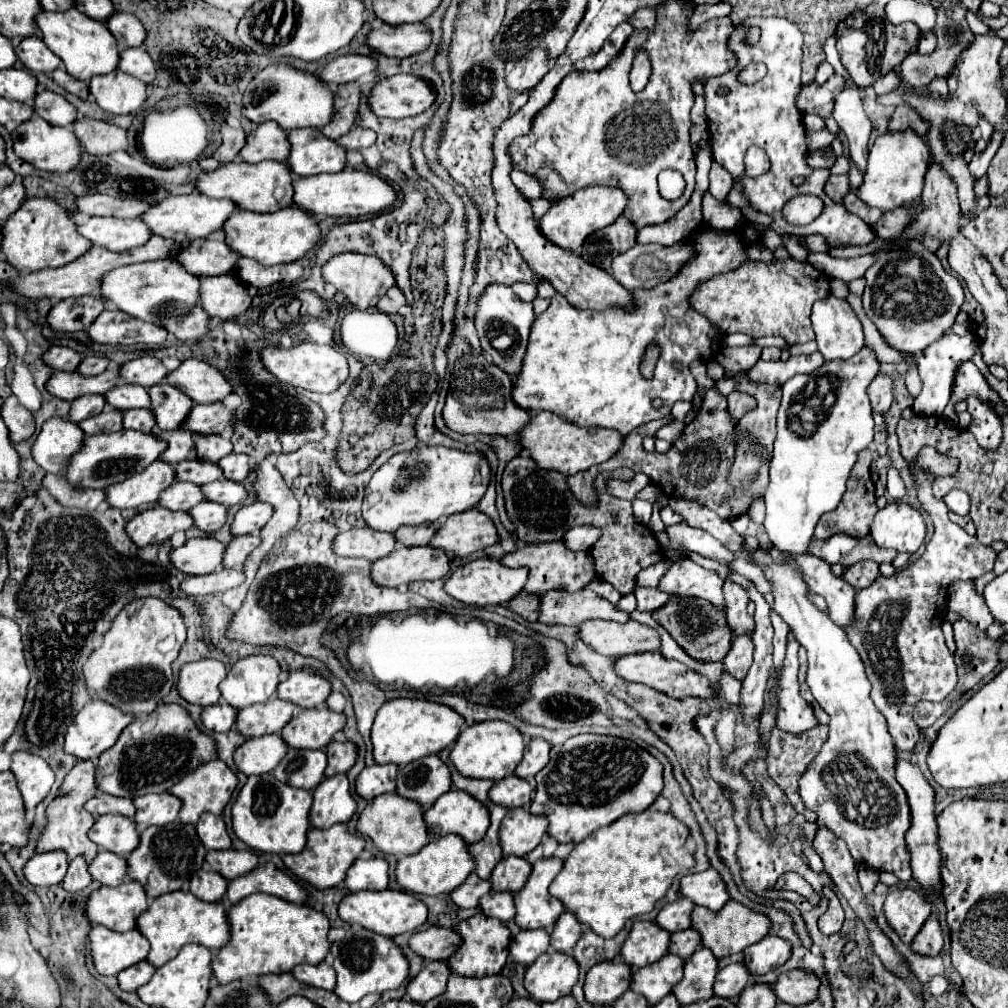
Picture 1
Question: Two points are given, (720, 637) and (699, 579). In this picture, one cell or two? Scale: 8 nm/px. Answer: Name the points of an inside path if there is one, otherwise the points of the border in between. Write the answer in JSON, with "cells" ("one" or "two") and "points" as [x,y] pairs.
{"cells":"two","points":[[670,596],[694,597],[702,600],[707,600],[711,605],[714,605],[717,609],[720,609],[722,612],[725,613]]}

